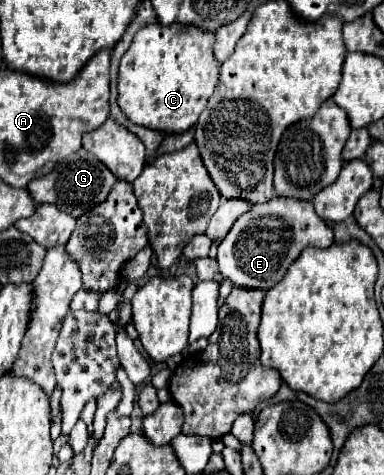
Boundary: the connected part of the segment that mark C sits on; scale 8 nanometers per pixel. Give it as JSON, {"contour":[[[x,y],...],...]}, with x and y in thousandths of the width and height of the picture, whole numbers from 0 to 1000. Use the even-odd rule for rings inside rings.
{"contour":[[[398,48],[357,65],[341,99],[315,120],[310,141],[305,217],[326,246],[352,263],[414,280],[466,284],[492,276],[570,171],[570,133],[549,112],[555,86],[555,69],[529,69],[503,53],[424,57]]]}

